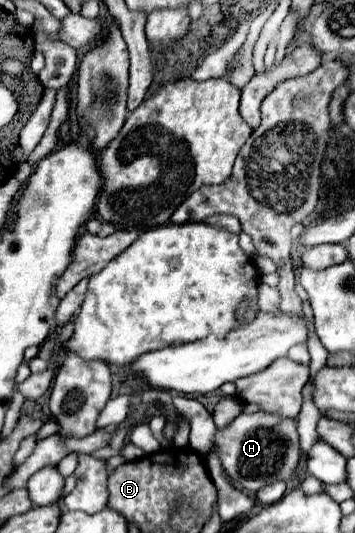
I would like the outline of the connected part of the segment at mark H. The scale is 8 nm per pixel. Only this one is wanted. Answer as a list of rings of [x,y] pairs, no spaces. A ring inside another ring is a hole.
[[[257,410],[253,414],[243,412],[225,430],[217,430],[211,450],[217,450],[225,472],[247,492],[257,492],[263,486],[261,480],[265,480],[265,484],[277,480],[289,482],[295,478],[301,452],[297,420],[267,410]]]

